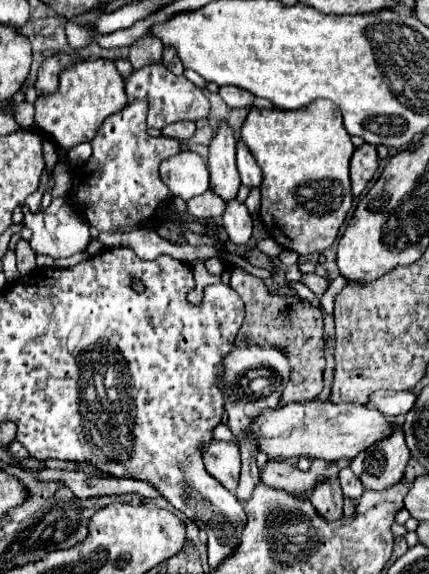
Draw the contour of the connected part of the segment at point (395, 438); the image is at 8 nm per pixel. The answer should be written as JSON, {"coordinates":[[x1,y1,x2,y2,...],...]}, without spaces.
{"coordinates":[[393,424,393,428,395,432,391,438,383,440,383,444,375,444,375,448,367,448,367,452,361,452,351,460,353,474,367,490,387,490,405,476,411,452,407,450,401,426]]}

